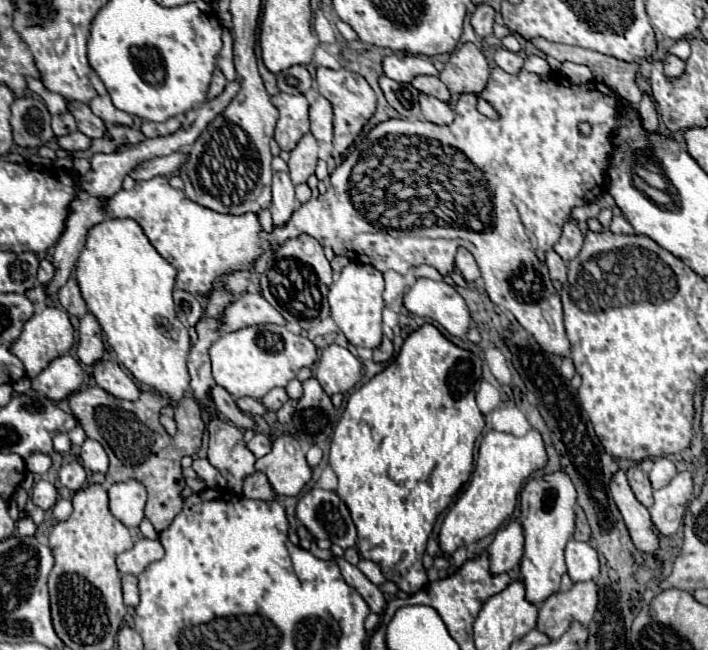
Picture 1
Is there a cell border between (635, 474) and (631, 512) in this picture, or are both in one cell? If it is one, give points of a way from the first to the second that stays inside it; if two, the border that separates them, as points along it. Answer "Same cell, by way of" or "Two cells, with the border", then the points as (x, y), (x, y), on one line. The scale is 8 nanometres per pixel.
Two cells, with the border (625, 469), (630, 487), (636, 499), (644, 507), (649, 508)

